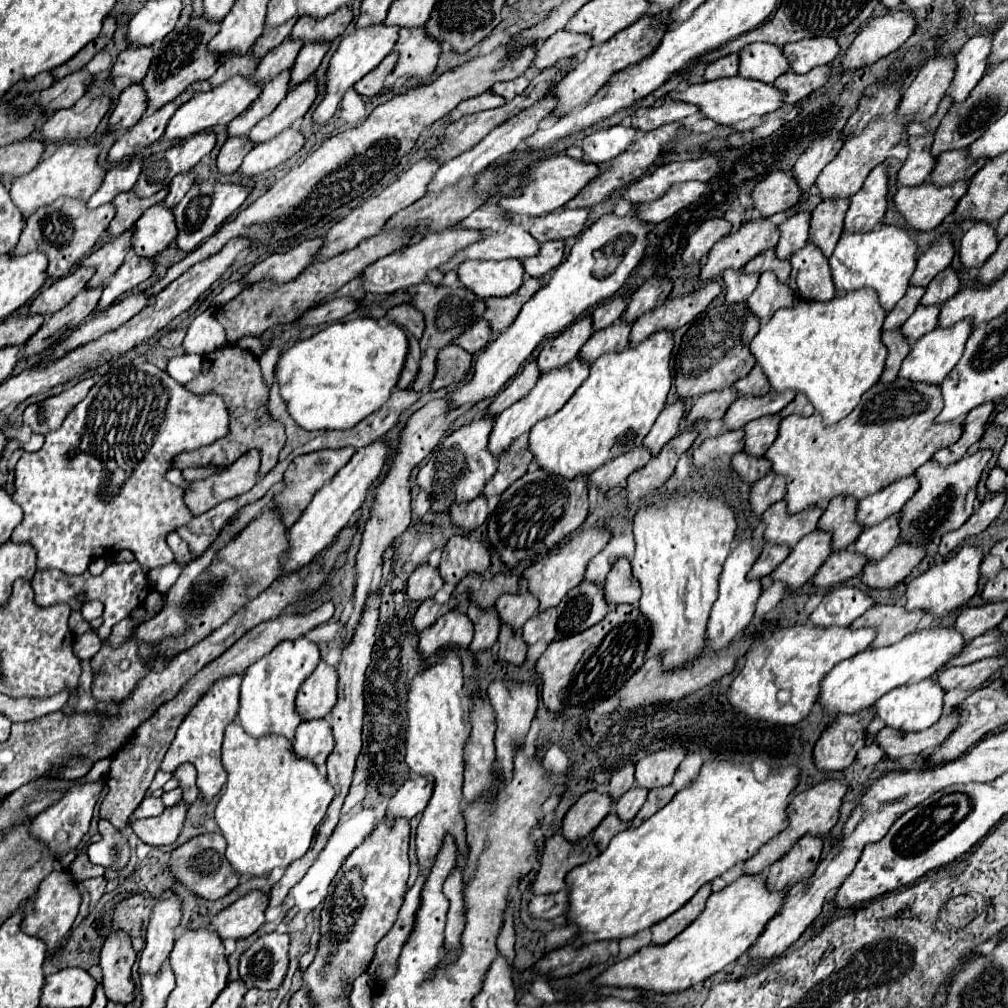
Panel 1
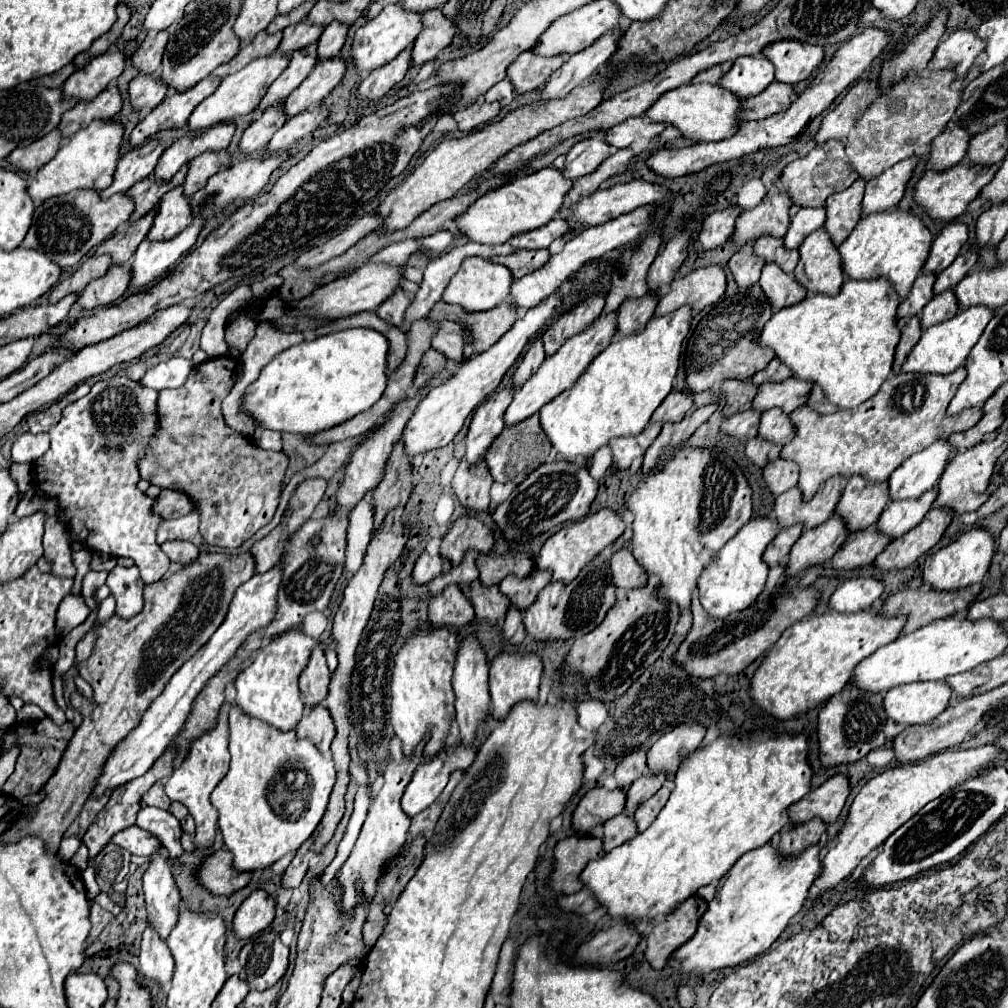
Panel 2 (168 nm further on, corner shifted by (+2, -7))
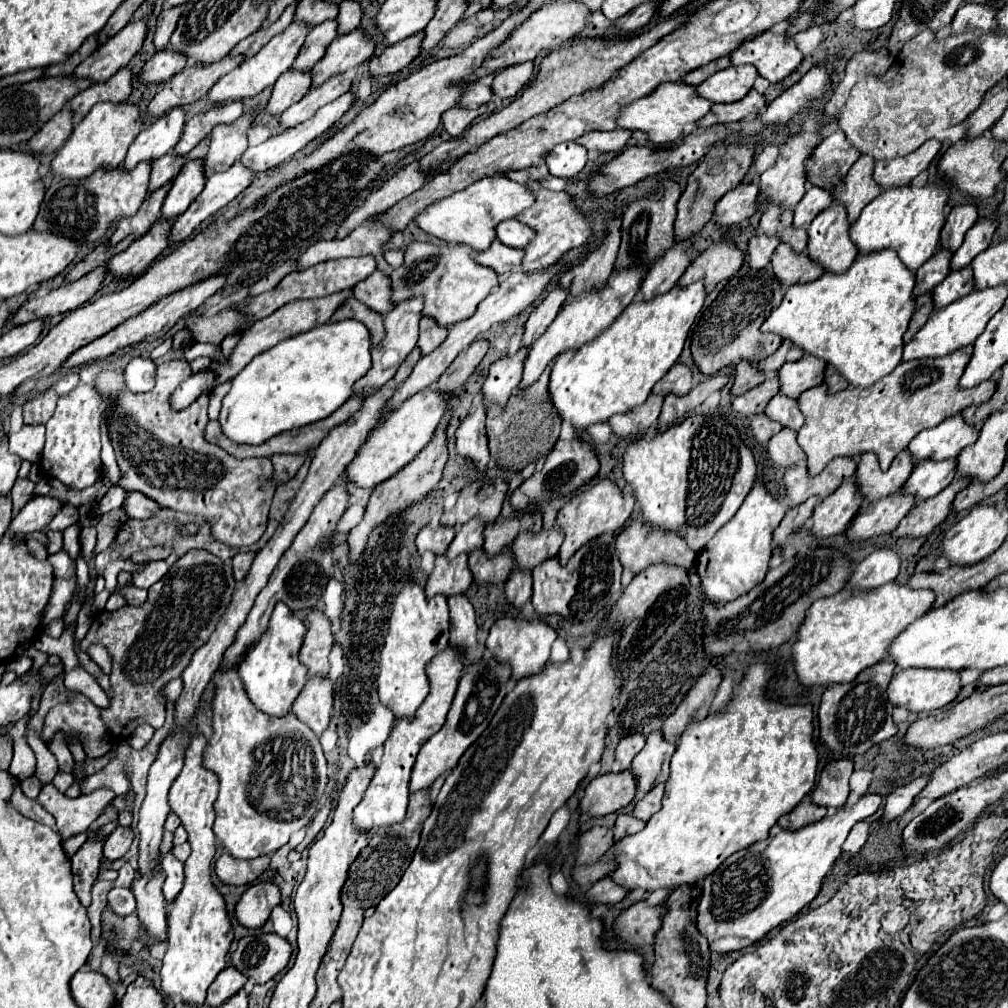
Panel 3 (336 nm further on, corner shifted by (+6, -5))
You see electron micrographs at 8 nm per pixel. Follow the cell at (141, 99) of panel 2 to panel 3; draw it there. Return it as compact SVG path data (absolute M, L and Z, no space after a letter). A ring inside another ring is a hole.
M171 48L157 50L151 60L143 66L139 80L149 84L149 82L165 82L171 76L175 76L179 70L183 70L187 64L187 58L181 52L175 52Z

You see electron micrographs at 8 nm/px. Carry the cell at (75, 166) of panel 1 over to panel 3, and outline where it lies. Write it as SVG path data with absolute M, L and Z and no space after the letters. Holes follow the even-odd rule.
M129 102L95 104L89 110L89 114L75 126L65 146L57 150L57 156L51 162L53 174L59 178L79 180L79 178L91 176L97 168L103 168L103 170L119 168L127 156L129 144L141 132L141 124L143 120L141 120L141 110L137 104L129 104Z

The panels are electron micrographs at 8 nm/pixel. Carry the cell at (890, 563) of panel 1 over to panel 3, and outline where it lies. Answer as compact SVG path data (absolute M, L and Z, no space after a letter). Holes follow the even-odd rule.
M959 476L947 488L943 488L939 496L933 496L931 500L925 500L923 504L915 504L913 510L899 522L899 528L893 532L893 538L927 536L937 524L941 524L947 518L955 494L963 490L967 484L969 482Z

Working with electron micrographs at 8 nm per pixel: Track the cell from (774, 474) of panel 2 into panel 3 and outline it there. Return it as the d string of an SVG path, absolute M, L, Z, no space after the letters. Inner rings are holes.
M783 428L777 436L769 440L769 456L775 464L783 468L803 464L807 460L803 448L797 444L797 432L791 428Z

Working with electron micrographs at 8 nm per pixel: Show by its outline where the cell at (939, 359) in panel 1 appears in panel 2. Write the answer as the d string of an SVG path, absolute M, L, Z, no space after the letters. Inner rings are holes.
M971 306L971 308L955 314L951 320L931 326L931 330L925 330L921 340L913 346L907 360L903 362L901 370L915 372L915 374L951 374L953 370L957 370L959 366L965 364L969 350L977 344L977 340L983 334L991 316L993 316L993 310L987 310L985 306Z

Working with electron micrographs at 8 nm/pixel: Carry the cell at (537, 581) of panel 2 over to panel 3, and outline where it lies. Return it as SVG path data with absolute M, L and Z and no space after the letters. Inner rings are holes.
M553 524L551 528L541 528L539 532L527 530L515 538L513 554L515 562L523 568L535 568L543 560L555 556L563 542L563 530Z

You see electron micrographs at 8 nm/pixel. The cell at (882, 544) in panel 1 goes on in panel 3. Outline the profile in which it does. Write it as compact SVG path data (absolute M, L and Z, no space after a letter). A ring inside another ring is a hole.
M923 460L911 472L903 490L915 494L917 500L927 500L939 494L955 478L955 460Z

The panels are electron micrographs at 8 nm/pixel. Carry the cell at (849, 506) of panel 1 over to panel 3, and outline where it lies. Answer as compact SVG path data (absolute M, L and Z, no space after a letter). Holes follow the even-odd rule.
M907 448L895 456L887 472L879 468L879 458L873 452L865 452L857 466L857 484L867 502L873 502L897 492L907 482L907 476L911 476L913 468L915 464L911 464L911 452L907 452Z

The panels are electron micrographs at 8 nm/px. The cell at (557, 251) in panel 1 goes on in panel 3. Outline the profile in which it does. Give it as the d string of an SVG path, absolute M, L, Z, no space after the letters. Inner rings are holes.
M493 240L489 250L475 254L475 262L495 270L497 276L503 276L503 274L507 276L511 272L517 272L521 260L523 260L523 250L507 248L499 240Z

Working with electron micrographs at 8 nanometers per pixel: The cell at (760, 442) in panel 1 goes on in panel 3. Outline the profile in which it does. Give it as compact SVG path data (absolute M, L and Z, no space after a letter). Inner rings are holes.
M777 394L775 398L771 398L767 408L765 408L765 414L771 420L777 420L783 426L789 426L793 430L799 430L803 426L803 422L805 422L805 416L801 414L797 400L789 398L785 394Z

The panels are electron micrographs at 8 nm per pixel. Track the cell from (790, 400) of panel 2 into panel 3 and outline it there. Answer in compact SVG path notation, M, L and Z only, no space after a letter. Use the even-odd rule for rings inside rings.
M803 356L797 362L783 364L783 368L779 370L781 392L791 398L799 398L805 390L823 382L823 372L825 364L815 356Z

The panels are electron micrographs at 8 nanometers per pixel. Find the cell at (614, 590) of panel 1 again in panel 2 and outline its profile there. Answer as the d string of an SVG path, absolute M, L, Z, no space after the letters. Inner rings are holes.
M623 548L611 558L611 574L617 588L635 590L647 586L647 572L635 562L629 548Z

